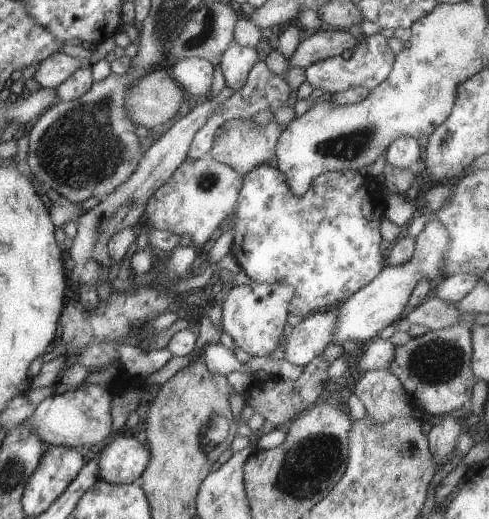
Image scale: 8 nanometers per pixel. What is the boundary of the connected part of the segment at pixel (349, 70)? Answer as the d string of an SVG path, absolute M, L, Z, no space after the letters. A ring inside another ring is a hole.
M377 33L376 35L367 35L364 41L354 46L353 54L350 58L343 58L337 55L322 61L317 61L305 69L306 81L315 89L337 94L347 89L365 87L373 90L379 86L383 80L389 76L393 63L395 62L395 53L389 47L388 38Z

